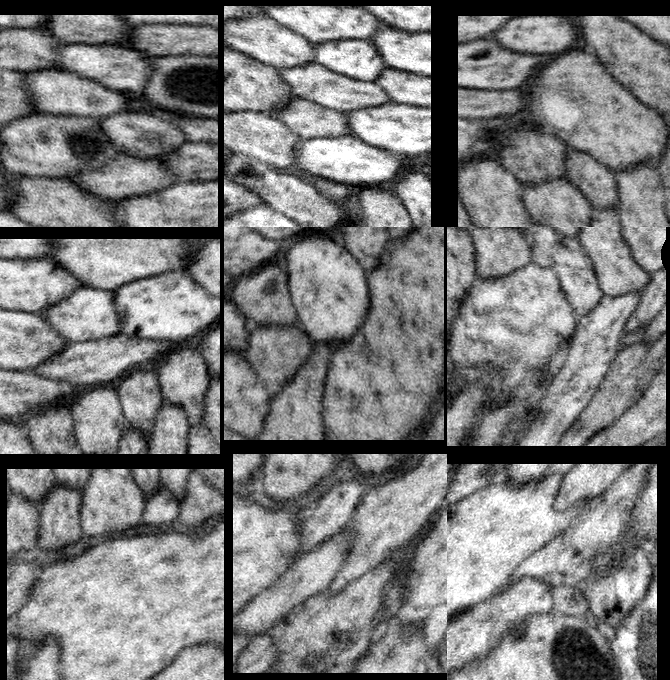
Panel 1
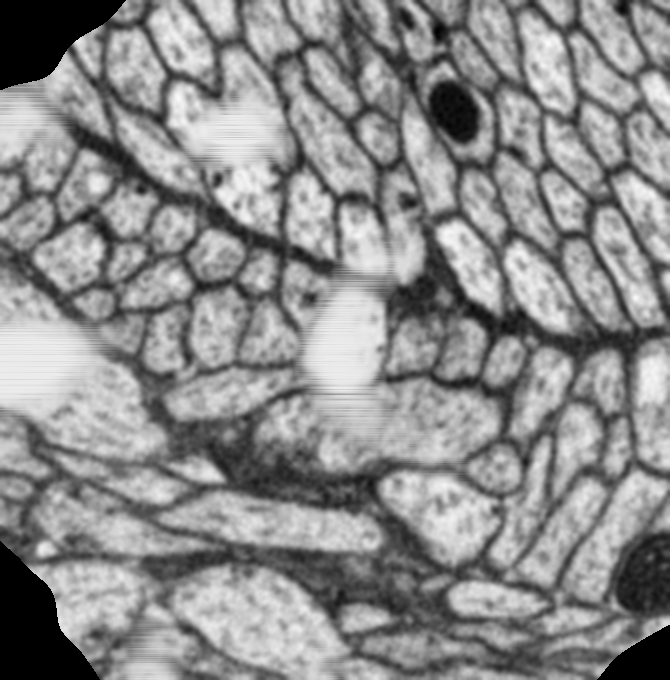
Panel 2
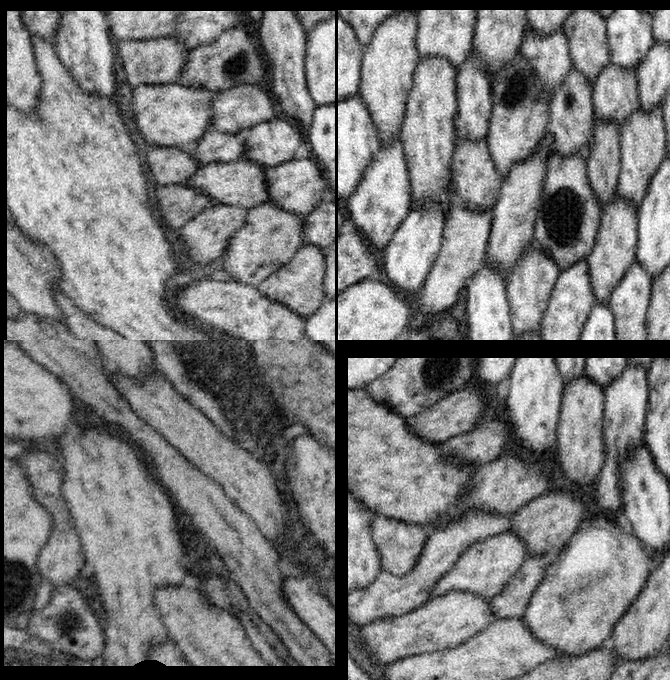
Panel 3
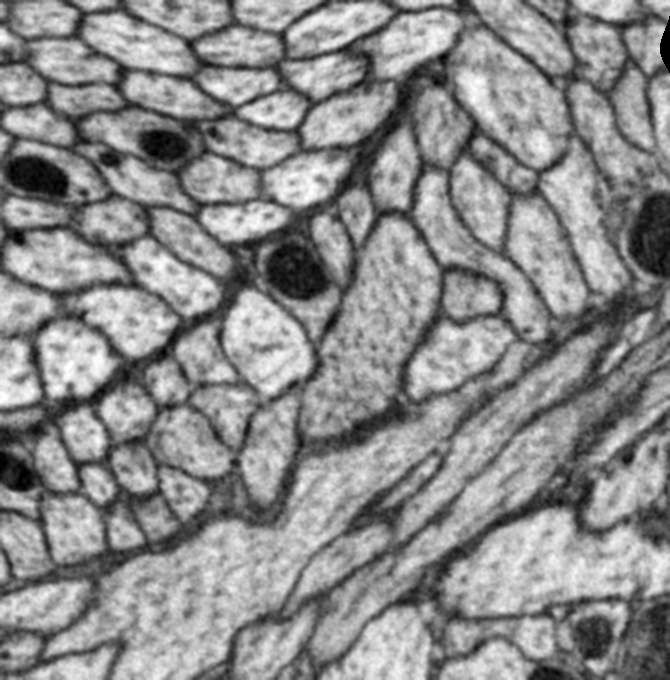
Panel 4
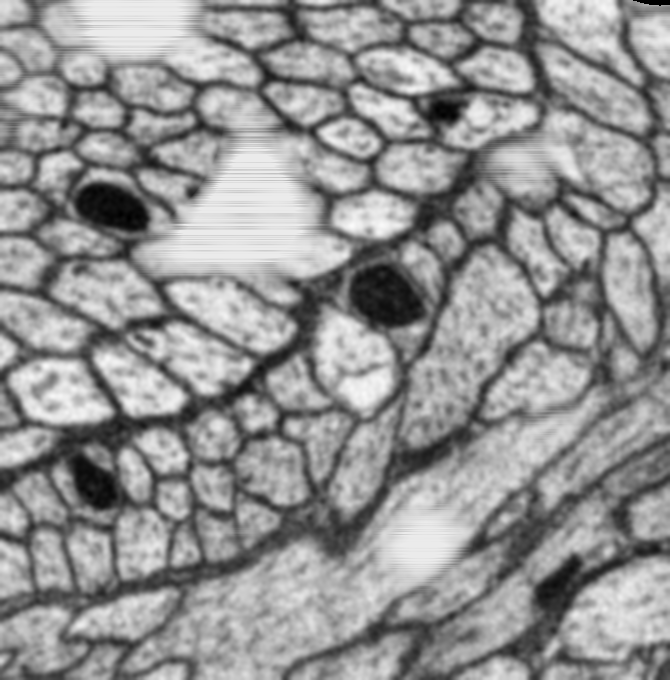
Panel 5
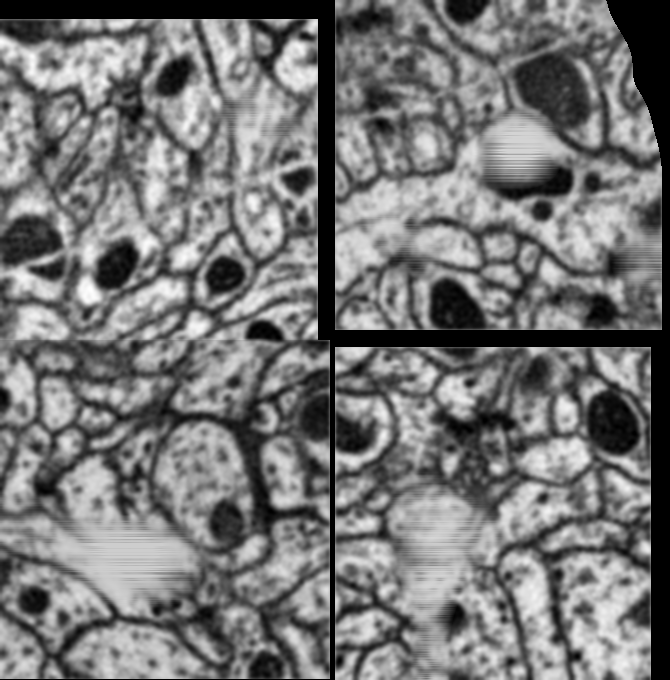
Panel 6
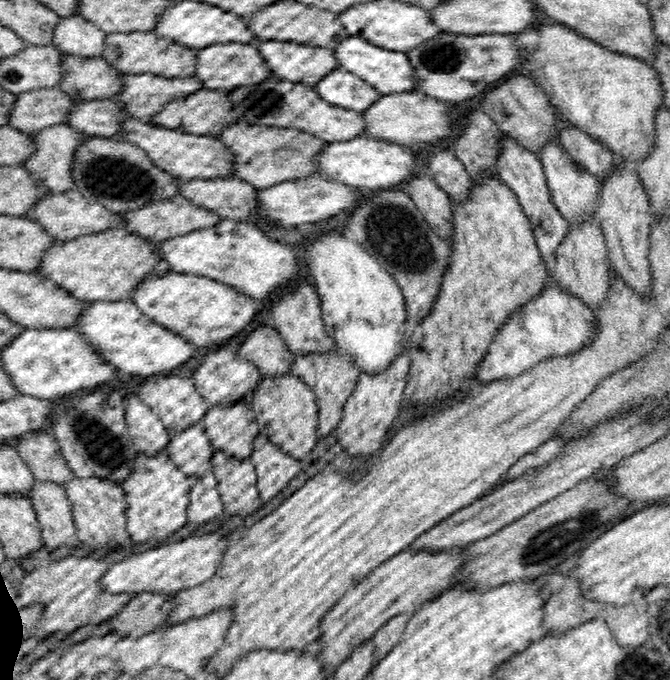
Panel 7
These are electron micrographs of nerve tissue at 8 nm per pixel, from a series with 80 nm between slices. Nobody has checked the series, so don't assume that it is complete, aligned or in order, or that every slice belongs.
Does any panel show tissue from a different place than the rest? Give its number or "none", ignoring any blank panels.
6

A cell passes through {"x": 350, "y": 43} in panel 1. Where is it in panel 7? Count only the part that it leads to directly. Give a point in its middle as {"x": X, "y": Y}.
{"x": 344, "y": 90}

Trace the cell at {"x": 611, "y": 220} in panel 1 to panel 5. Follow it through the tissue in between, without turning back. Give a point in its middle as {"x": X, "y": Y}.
{"x": 627, "y": 278}

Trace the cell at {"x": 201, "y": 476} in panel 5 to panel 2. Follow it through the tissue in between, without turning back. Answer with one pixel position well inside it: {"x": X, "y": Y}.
{"x": 168, "y": 280}

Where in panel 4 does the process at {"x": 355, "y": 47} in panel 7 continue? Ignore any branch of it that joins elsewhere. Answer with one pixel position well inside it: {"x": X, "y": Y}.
{"x": 324, "y": 77}

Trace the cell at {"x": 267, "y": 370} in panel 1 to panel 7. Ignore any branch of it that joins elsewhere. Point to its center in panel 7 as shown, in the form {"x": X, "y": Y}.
{"x": 334, "y": 377}

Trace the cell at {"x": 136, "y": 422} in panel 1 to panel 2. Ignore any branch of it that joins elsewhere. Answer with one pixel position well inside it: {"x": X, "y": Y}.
{"x": 175, "y": 226}

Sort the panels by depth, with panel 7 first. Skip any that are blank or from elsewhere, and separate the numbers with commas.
7, 5, 4, 3, 2, 1

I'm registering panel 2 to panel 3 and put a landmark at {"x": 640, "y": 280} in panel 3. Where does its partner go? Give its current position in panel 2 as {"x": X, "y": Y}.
{"x": 553, "y": 112}

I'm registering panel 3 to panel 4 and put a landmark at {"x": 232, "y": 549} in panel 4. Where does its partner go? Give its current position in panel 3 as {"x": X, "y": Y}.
{"x": 157, "y": 264}

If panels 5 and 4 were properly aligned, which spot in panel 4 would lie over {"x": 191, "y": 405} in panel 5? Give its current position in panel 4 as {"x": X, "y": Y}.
{"x": 100, "y": 367}

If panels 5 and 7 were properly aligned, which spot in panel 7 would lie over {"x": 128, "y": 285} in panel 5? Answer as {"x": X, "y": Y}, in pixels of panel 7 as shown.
{"x": 145, "y": 256}

